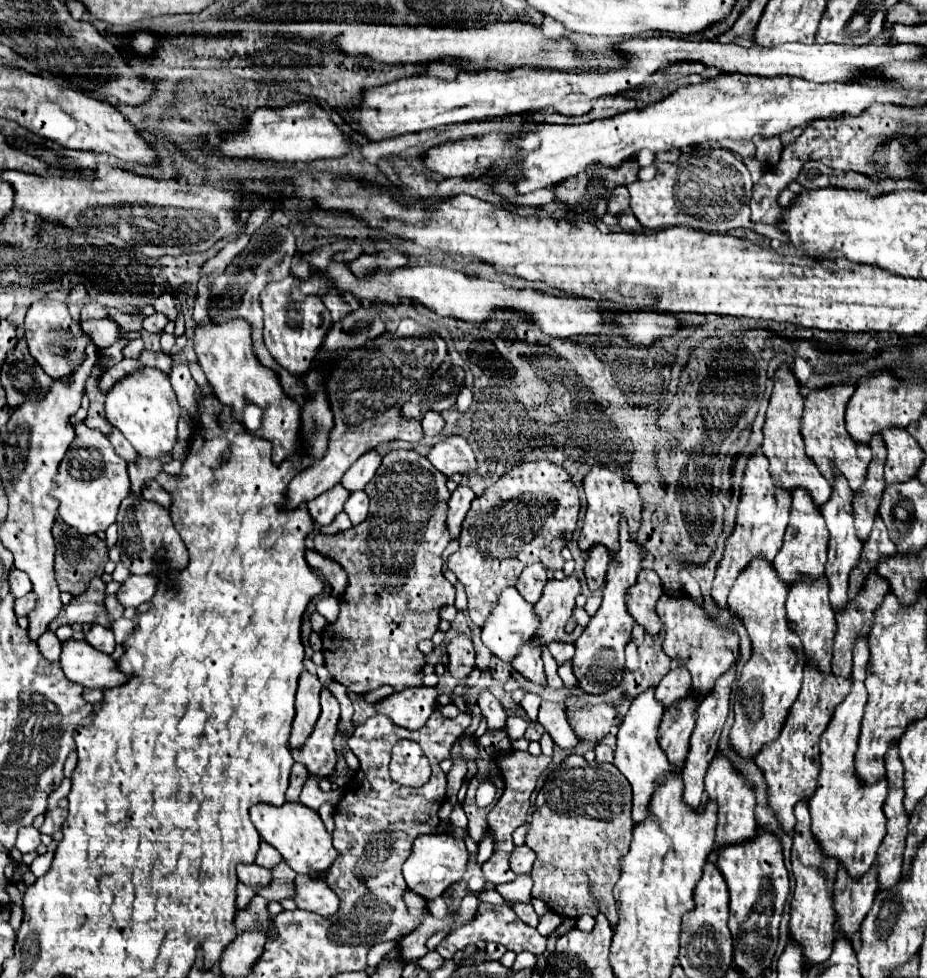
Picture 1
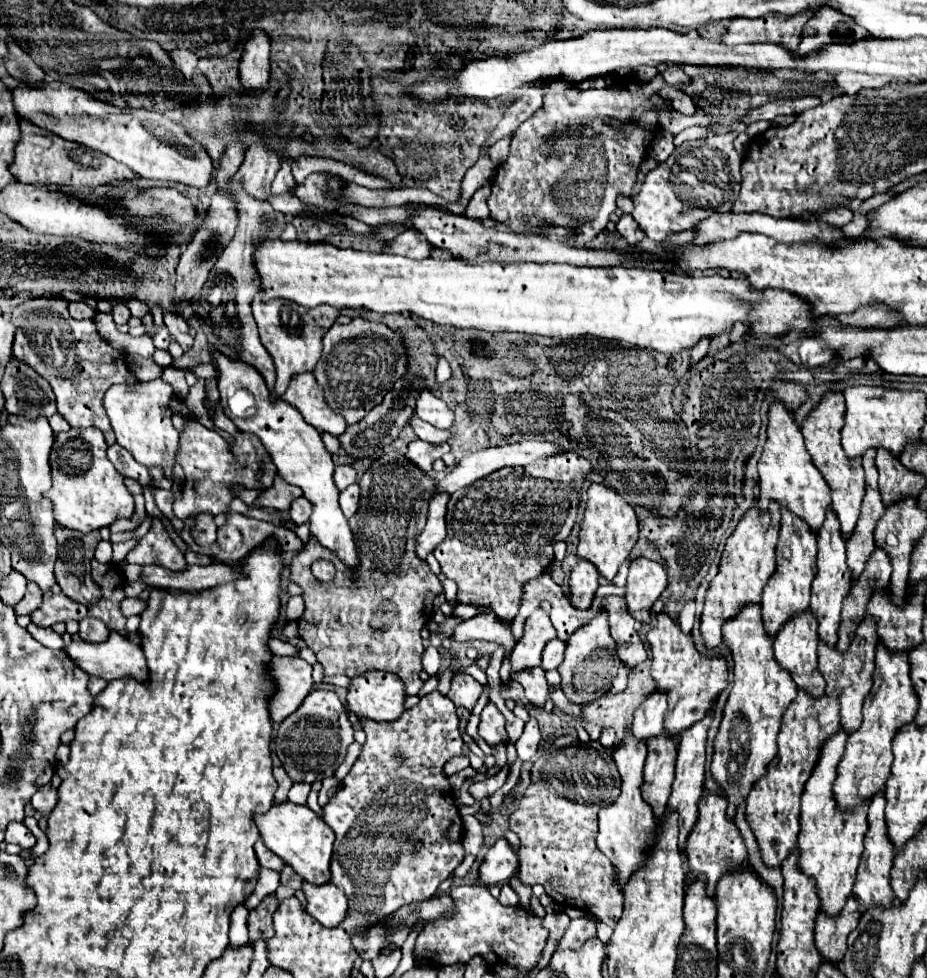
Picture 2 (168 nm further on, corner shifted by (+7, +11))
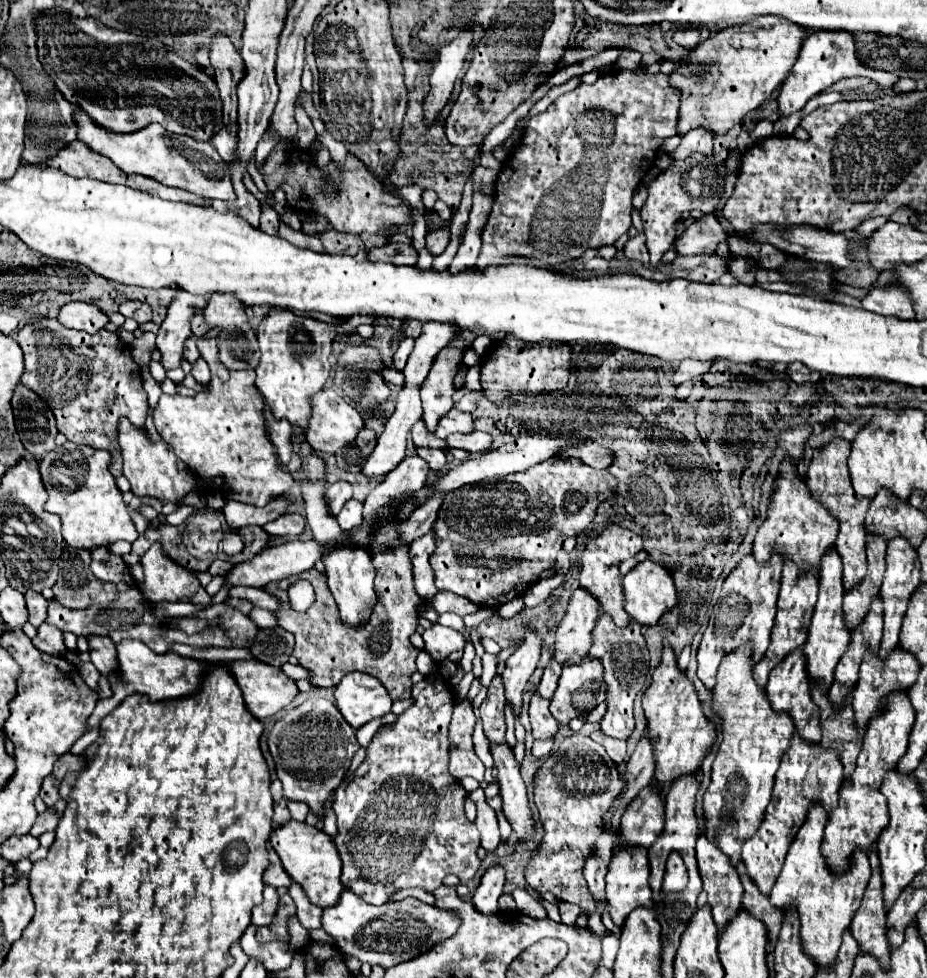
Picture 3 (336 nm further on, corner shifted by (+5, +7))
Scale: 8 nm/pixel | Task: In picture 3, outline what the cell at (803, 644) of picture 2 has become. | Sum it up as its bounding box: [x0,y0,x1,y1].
[766,648,820,742]

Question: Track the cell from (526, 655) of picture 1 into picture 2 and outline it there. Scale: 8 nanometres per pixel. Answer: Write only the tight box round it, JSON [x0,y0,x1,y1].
[512,668,548,706]

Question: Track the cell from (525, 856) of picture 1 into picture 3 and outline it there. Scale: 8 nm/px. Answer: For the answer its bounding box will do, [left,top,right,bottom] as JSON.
[472,866,506,914]

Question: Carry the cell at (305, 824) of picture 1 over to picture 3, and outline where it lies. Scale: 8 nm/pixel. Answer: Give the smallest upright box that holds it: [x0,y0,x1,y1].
[270,820,344,910]

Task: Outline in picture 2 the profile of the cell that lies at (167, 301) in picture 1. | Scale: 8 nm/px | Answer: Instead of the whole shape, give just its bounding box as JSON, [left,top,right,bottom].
[164,312,192,350]

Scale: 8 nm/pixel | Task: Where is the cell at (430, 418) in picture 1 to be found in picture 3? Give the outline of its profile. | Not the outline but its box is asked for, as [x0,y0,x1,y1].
[436,410,474,438]

